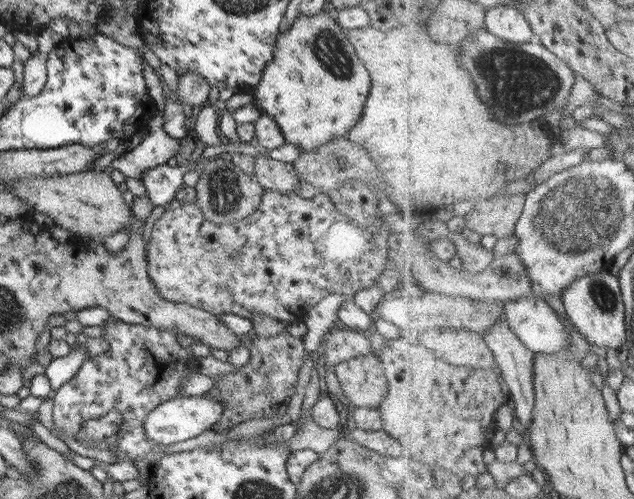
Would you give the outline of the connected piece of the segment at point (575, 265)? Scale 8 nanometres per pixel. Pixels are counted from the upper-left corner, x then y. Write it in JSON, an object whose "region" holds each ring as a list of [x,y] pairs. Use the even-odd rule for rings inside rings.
{"region":[[[569,169],[561,171],[549,178],[547,182],[537,185],[533,191],[529,192],[526,204],[524,205],[523,215],[516,227],[515,234],[519,237],[519,243],[515,249],[515,253],[519,254],[525,262],[528,272],[530,273],[530,278],[532,279],[534,295],[539,298],[543,298],[543,295],[553,293],[553,295],[558,295],[559,298],[562,299],[562,291],[580,278],[577,277],[577,269],[581,269],[581,267],[585,265],[585,269],[587,269],[585,273],[596,272],[598,269],[593,269],[593,267],[595,267],[595,261],[597,261],[597,259],[601,259],[601,261],[603,261],[601,265],[605,265],[605,259],[603,259],[603,257],[606,257],[606,253],[593,251],[593,257],[595,257],[595,259],[593,259],[593,263],[589,263],[587,257],[591,255],[591,251],[589,251],[589,253],[583,253],[583,255],[579,255],[579,253],[563,253],[563,251],[555,249],[553,245],[549,245],[547,237],[545,237],[541,231],[537,231],[537,227],[535,227],[535,217],[537,217],[539,211],[541,211],[541,201],[543,201],[553,189],[557,189],[559,185],[565,185],[571,177],[573,177],[573,173],[569,173]]]}

